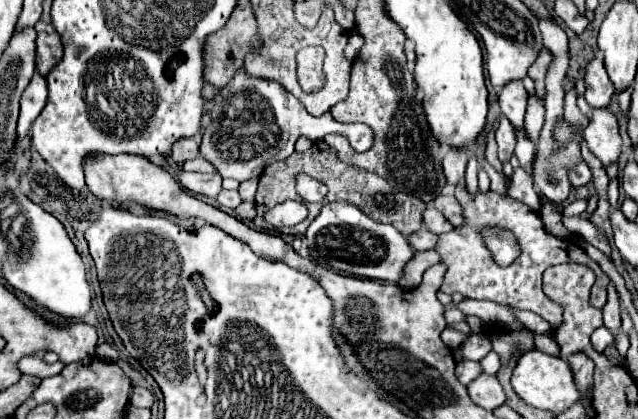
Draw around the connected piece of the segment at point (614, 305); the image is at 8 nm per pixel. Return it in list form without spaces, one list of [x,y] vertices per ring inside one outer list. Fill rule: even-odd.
[[[613,283],[609,285],[609,295],[607,295],[607,303],[605,307],[601,309],[603,311],[603,321],[605,321],[605,327],[609,327],[613,333],[619,331],[621,327],[621,317],[619,317],[619,311],[621,311],[621,305],[619,305],[619,295],[613,287]]]

